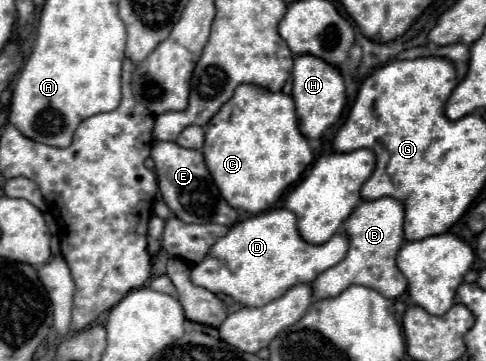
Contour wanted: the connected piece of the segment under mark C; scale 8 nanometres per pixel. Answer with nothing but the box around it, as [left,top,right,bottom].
[202,85,314,215]

